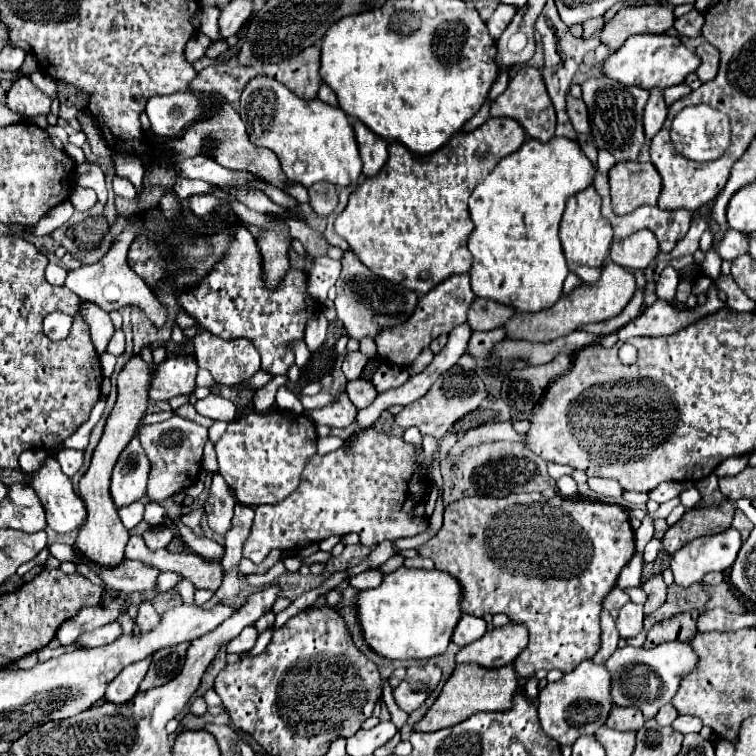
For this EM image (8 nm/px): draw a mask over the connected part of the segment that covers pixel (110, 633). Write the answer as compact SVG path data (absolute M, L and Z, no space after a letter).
M118 621L108 623L104 627L98 627L94 631L84 633L80 639L76 639L82 647L100 647L100 645L108 645L112 641L116 641L122 635L122 625Z

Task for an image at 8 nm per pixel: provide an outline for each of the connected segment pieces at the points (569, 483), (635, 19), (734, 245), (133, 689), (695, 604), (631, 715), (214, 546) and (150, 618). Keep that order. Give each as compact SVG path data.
M562 477L558 479L558 493L564 497L574 497L578 493L576 489L576 481L572 477Z
M666 5L622 7L602 29L600 43L616 51L630 35L636 33L666 33L674 25L672 9Z
M728 229L724 239L716 245L718 253L722 259L736 259L744 253L748 253L748 235L746 233L738 233L736 229Z
M152 655L142 659L142 661L136 661L128 667L124 667L120 671L120 675L108 685L106 689L106 701L108 703L114 703L114 705L122 705L122 703L128 703L134 699L134 695L138 693L138 685L140 681L144 679L144 673L148 671L150 667L150 661L152 661Z
M674 583L674 585L668 587L668 599L666 599L666 603L660 609L656 609L654 613L646 615L644 629L648 631L654 623L670 619L670 617L674 617L676 613L682 613L682 611L690 611L690 609L698 609L700 611L700 609L704 609L704 605L708 603L708 599L710 599L710 595L706 593L706 589L704 589L702 583L692 585L690 589L682 589L680 585Z
M612 707L606 727L616 729L616 731L638 731L646 723L644 715L640 709L618 709Z
M172 517L172 523L174 527L178 529L182 541L186 543L186 547L190 547L196 555L202 555L206 559L212 559L212 561L220 561L222 559L222 553L224 553L224 547L218 545L216 541L208 539L208 537L202 537L202 535L196 535L192 529L188 529L180 517Z
M144 603L144 605L140 605L136 623L138 623L138 629L140 629L142 633L152 631L152 629L160 623L160 615L158 615L158 613L156 613L156 609L152 607L152 603Z

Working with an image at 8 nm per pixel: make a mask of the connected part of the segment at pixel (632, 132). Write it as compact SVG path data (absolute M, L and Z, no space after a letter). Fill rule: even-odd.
M592 77L582 83L582 99L588 105L592 137L600 149L610 151L618 161L636 159L644 143L642 111L650 97L650 91L636 85L624 85L610 77Z

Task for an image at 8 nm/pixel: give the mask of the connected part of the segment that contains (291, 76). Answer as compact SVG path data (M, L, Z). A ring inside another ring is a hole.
M310 47L292 59L278 65L264 65L264 73L280 83L284 83L294 95L302 99L316 99L320 87L320 49Z

